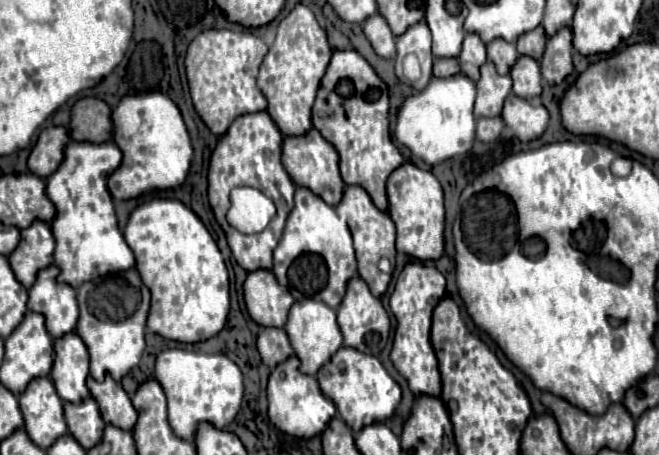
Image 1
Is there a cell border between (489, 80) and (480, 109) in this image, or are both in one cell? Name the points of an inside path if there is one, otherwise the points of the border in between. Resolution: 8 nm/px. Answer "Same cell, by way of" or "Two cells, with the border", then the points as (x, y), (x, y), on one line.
Same cell, by way of (480, 95)

